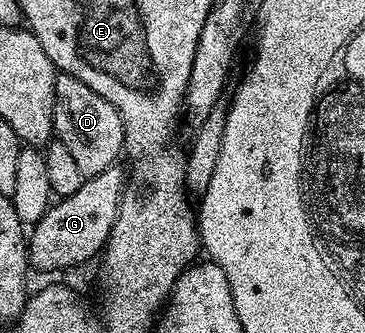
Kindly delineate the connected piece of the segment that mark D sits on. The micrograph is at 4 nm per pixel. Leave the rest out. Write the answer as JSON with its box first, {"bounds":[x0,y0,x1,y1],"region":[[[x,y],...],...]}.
{"bounds":[54,73,126,179],"region":[[[59,73],[54,80],[54,133],[57,141],[71,150],[83,179],[96,176],[104,172],[104,168],[115,165],[126,144],[120,112],[116,112],[104,96],[92,92],[88,84],[80,84],[76,76],[64,73]]]}

